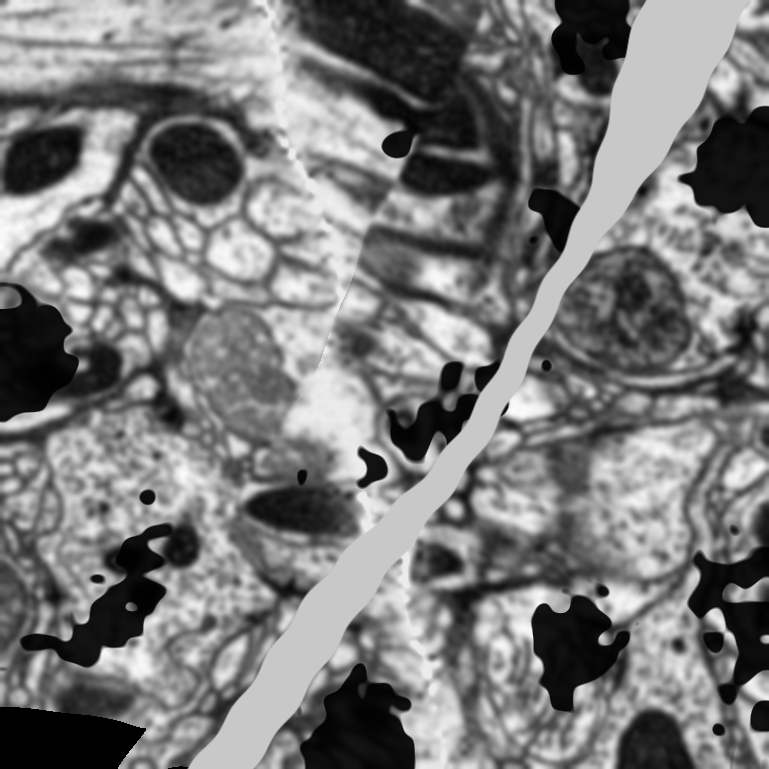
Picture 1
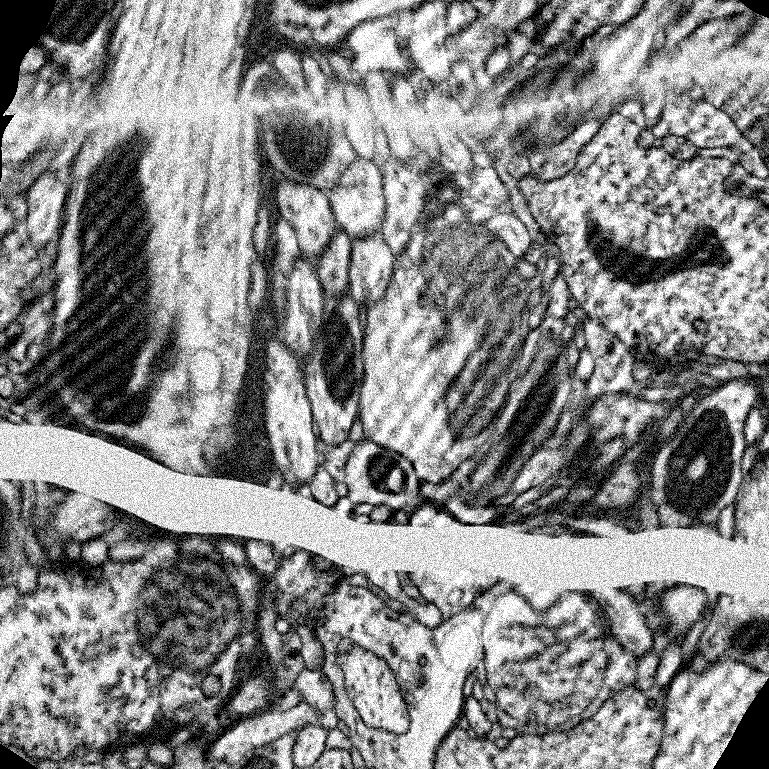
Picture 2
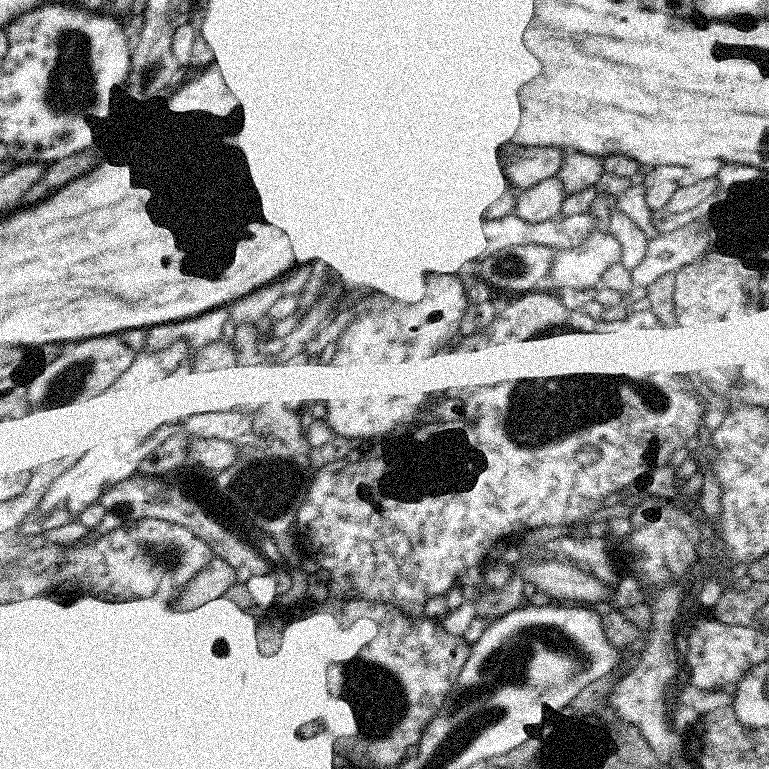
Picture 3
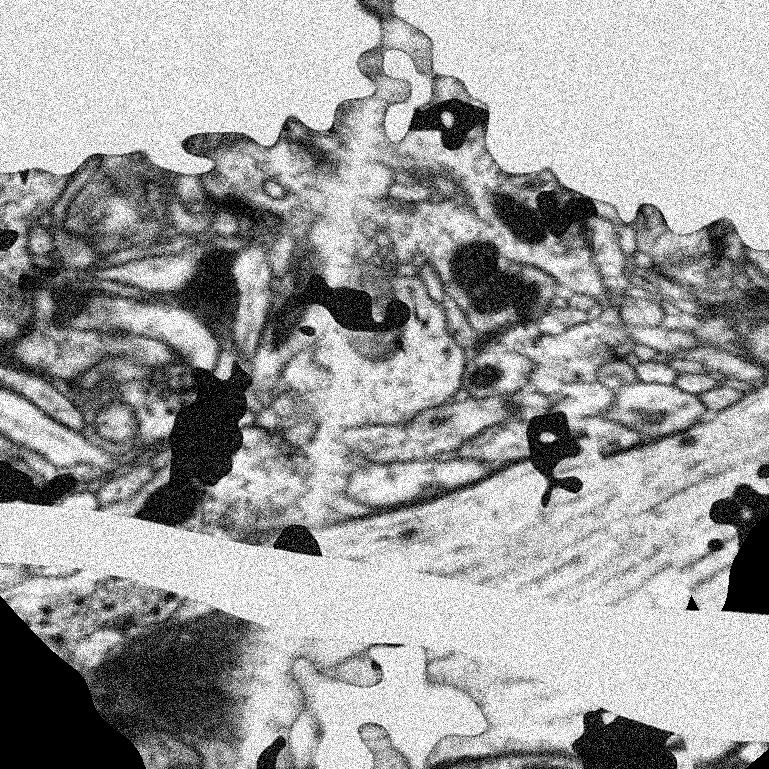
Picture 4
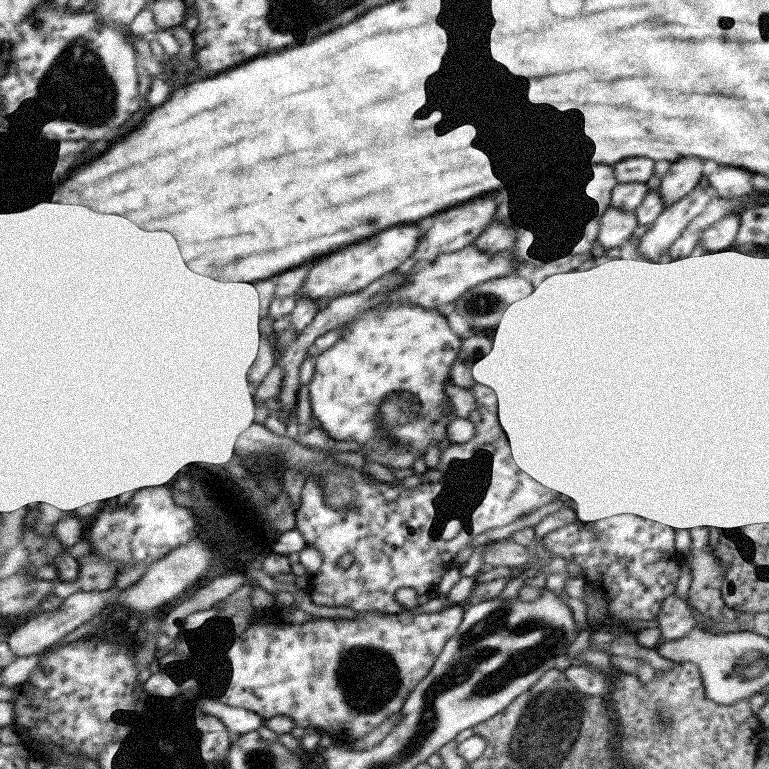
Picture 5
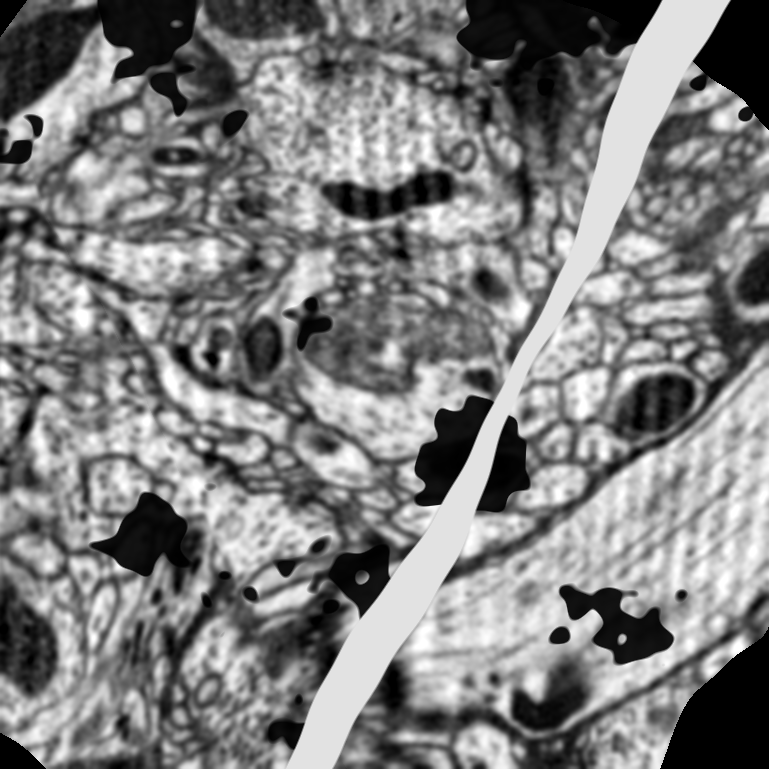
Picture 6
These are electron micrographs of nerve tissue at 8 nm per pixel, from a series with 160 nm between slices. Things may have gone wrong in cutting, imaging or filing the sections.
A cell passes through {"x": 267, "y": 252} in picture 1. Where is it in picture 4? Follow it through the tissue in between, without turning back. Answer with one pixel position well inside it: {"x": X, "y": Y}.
{"x": 586, "y": 399}

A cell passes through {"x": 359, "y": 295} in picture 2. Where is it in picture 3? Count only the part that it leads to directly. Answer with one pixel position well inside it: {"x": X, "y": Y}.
{"x": 519, "y": 268}

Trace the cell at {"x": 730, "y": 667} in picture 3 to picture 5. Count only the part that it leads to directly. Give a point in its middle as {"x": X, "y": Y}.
{"x": 677, "y": 618}

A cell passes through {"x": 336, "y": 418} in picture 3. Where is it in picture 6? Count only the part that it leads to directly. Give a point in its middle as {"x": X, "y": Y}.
{"x": 398, "y": 374}

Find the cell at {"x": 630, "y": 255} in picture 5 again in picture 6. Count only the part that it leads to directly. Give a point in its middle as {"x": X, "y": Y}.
{"x": 632, "y": 250}

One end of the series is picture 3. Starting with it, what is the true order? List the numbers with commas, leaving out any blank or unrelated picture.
3, 5, 4, 6, 2, 1

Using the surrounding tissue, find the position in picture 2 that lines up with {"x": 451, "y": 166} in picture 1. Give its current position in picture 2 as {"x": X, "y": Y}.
{"x": 149, "y": 370}

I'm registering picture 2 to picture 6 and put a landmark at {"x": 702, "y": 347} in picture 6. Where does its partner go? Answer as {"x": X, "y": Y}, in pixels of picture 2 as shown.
{"x": 295, "y": 50}

